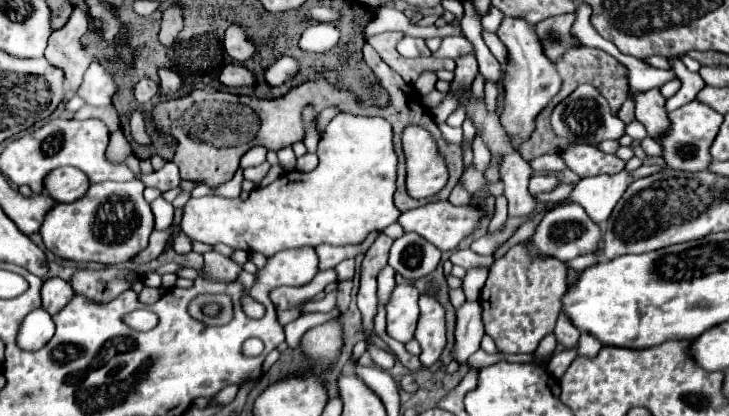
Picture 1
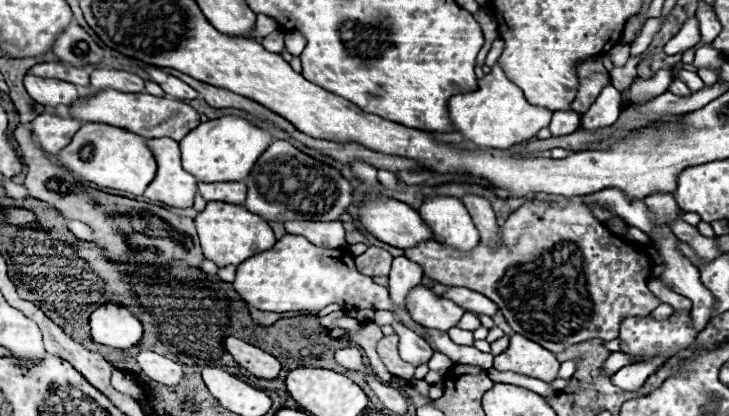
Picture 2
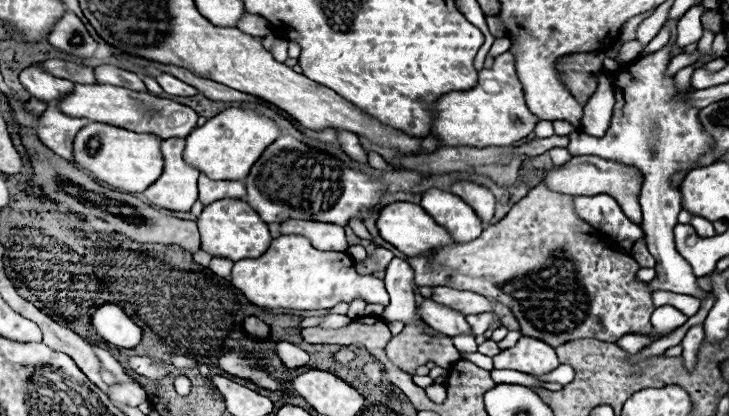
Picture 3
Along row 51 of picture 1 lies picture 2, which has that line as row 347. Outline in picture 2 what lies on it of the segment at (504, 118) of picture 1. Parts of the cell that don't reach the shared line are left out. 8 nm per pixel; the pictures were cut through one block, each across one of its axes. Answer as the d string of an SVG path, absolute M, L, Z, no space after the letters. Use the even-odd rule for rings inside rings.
M514 334L510 336L510 346L494 358L494 368L500 372L516 372L552 382L558 378L560 362L550 350L544 350L540 344Z

